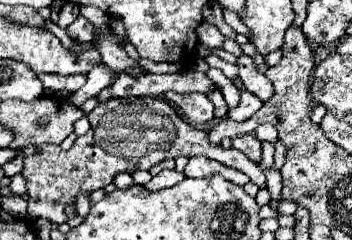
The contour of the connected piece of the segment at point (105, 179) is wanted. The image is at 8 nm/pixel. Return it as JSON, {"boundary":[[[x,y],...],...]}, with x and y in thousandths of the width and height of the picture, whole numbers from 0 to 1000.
{"boundary":[[[310,408],[287,425],[270,458],[247,475],[259,533],[247,558],[224,567],[202,625],[156,617],[151,600],[82,608],[65,617],[71,633],[71,700],[65,733],[77,742],[77,808],[82,808],[82,867],[77,908],[139,908],[156,933],[190,917],[185,858],[213,842],[224,792],[264,800],[276,783],[298,783],[321,758],[332,717],[378,717],[378,708],[423,708],[435,683],[469,658],[509,658],[509,650],[582,650],[616,667],[639,692],[662,692],[696,717],[713,758],[736,783],[753,775],[747,708],[713,675],[690,633],[673,625],[634,625],[628,608],[605,608],[588,583],[588,550],[548,533],[543,517],[520,508],[520,492],[497,467],[497,450],[474,417],[452,408]]]}

